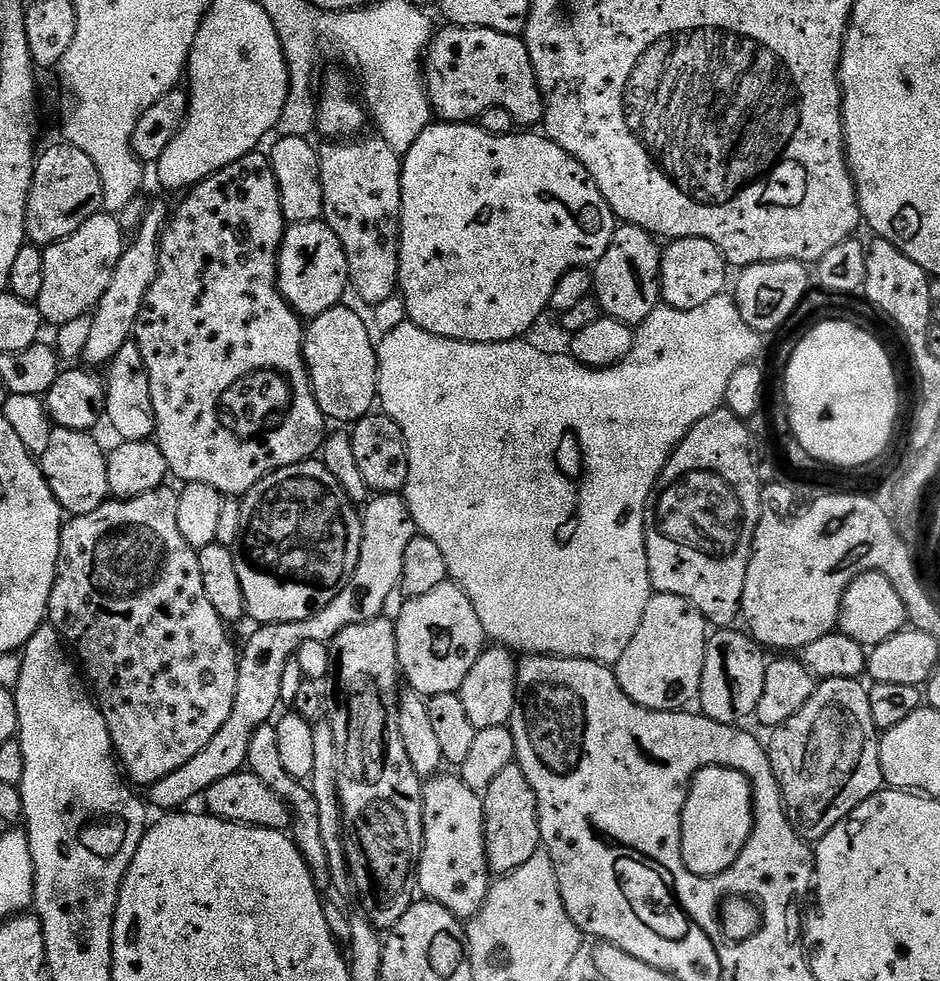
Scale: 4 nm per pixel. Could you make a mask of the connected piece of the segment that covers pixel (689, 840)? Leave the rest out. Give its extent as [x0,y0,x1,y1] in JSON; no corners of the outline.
[680,768,754,878]

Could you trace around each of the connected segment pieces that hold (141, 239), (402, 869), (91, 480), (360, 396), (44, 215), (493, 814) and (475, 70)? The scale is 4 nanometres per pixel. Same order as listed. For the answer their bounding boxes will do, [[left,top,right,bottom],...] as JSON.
[[82,204,170,366],[330,618,424,930],[38,427,110,517],[304,307,380,426],[26,142,104,246],[482,762,541,877],[422,26,544,125]]

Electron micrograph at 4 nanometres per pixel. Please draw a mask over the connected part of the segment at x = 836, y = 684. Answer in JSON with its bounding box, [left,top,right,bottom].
[766,678,885,842]

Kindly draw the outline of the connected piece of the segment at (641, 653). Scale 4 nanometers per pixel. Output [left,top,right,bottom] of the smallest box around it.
[614,593,710,712]

